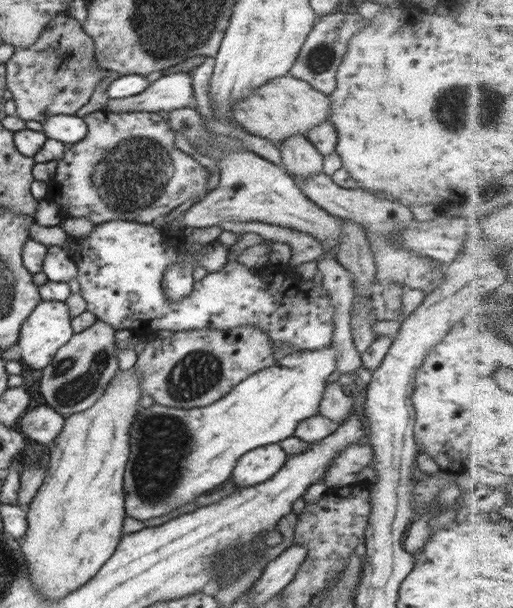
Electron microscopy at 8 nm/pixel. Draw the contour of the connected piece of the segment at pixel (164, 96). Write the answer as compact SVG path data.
M185 72L162 76L142 93L109 99L102 111L124 113L131 111L172 111L192 105L193 79Z

